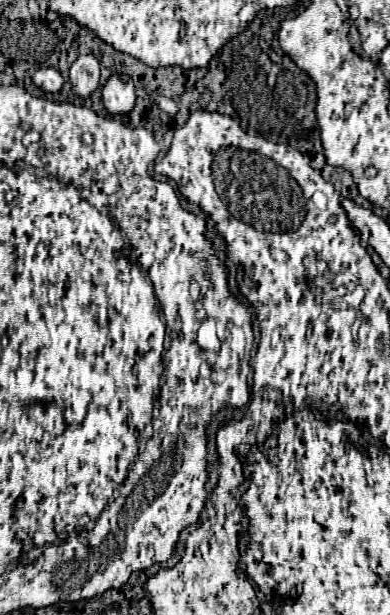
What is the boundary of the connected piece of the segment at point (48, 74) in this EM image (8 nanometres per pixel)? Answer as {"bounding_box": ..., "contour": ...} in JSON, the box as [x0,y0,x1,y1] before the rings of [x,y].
{"bounding_box":[32,68,64,92],"contour":[[[40,68],[32,76],[32,82],[44,92],[58,92],[62,88],[62,84],[64,84],[64,78],[58,72],[58,68]]]}

